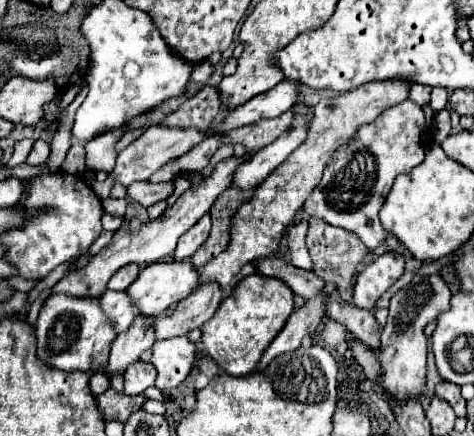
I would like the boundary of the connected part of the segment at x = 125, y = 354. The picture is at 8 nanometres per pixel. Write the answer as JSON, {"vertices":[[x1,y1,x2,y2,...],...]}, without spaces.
{"vertices":[[135,317,133,325,125,333,119,333,111,345,109,363,105,367,105,375,111,379,115,373,125,373,125,369,139,359,145,349,151,349,157,337,153,337,153,329,149,325,153,317]]}

